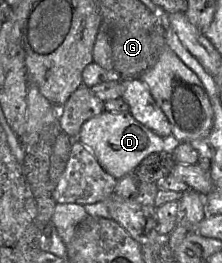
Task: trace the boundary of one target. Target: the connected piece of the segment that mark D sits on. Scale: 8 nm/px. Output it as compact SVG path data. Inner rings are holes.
M106 110L84 122L76 139L89 148L102 167L117 180L133 173L149 154L167 150L171 142L137 121L129 111Z

